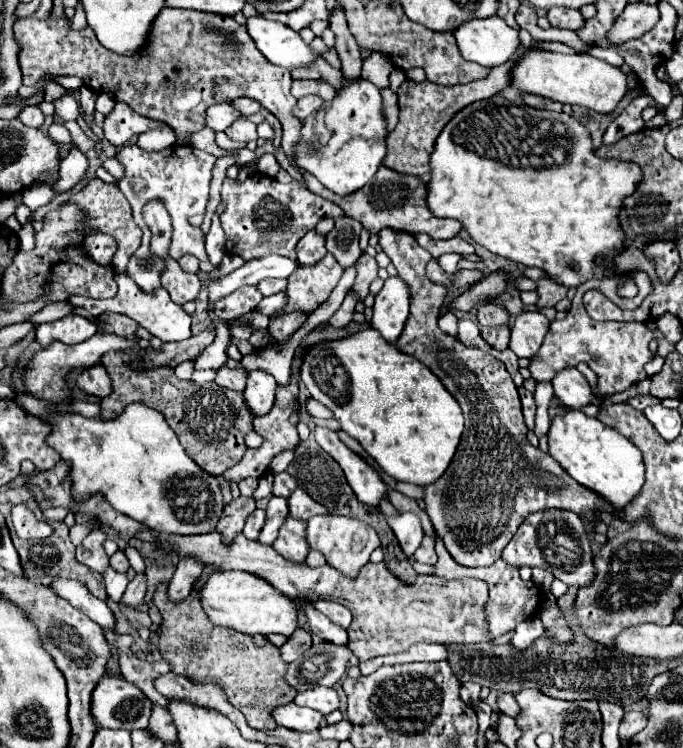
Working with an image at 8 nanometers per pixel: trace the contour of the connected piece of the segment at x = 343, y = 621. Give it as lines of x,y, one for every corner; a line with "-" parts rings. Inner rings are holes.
317,602
317,604
313,604
321,614
325,614
329,620
333,620
335,624
339,624
339,626
343,626
343,628
349,628
349,624
351,624
351,612
349,612
349,608
345,608
345,606
341,606
341,604
337,604
337,602

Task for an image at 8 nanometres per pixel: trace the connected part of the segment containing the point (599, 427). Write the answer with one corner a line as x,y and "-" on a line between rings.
579,410
565,412
551,422
549,430
549,454
561,464
561,468
577,480
581,486
599,494
611,504
619,520
623,520
625,506
641,492
645,482
645,466
641,450
621,436
615,428
605,426
597,418
589,418

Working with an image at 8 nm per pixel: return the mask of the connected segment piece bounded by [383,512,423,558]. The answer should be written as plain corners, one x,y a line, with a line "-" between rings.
405,512
399,516
385,516
383,514
383,518
387,520
389,528
393,530
405,556
411,558
423,540
423,526
421,526
419,516
413,512

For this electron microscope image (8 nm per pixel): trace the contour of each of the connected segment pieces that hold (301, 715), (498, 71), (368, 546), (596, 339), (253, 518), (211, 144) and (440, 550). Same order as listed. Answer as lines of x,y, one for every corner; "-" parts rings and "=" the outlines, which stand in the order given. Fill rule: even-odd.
283,704
273,708
273,720
277,726
297,730
297,732
313,732
321,726
323,716
313,708
297,706
297,704
=
521,54
513,56
511,62
505,62
497,68
491,68
489,76
477,82
469,82
469,84
461,84
461,86
439,86
433,82
411,82
405,80
397,92
399,96
399,122
395,126
395,130
387,136
387,156
383,160
383,166
401,172
401,174
415,174
415,176
423,176
425,172
429,172
429,156
435,148
435,140
441,134
441,130
445,128
445,124
465,106
469,106
471,102
483,100
483,98
491,98
495,94
499,94
501,90
505,90
509,84
509,72
513,70
513,64
517,64
517,60
521,58
=
337,514
313,516
307,522
307,540
311,548
319,550
327,558
327,564
331,564
333,568
337,568
349,578
355,578
359,570
369,562
371,552
379,548
379,536
369,524
347,516
337,516
=
589,282
577,288
573,306
567,312
567,316
563,320
551,322
551,328
543,340
543,346
533,358
533,362
529,364
529,370
537,382
543,382
543,380
551,382
559,370
585,362
597,374
595,396
605,400
647,378
643,366
653,356
653,352
649,352
653,330
637,322
595,322
591,320
581,304
581,298
587,292
587,286
=
255,510
255,512
247,518
247,524
245,524
245,528
243,528
243,534
245,534
249,540
257,540
263,524
265,524
265,510
=
203,128
203,130
199,130
197,134
193,134
187,144
195,146
195,148
199,148
199,150
205,150
205,152
217,156
217,158
225,154
225,150
221,150
221,148
215,144
215,132
213,132
211,128
=
437,536
437,554
439,554
439,562
435,564
433,568
433,576
441,576
445,580
451,580
451,578
465,578
465,576
471,576
471,578
479,578
483,582
487,582
489,586
489,604
485,604
485,610
487,610
487,620
489,620
489,638
495,640
511,630
515,630
515,626
523,620
529,620
531,616
535,616
539,610
541,610
541,602
543,602
543,592
541,588
537,588
531,580
525,582
521,580
519,576
519,570
513,568
511,564
505,564
505,560
497,560
493,564
493,568
463,568
461,564
457,564
449,552
445,550
443,546
443,540
441,536

